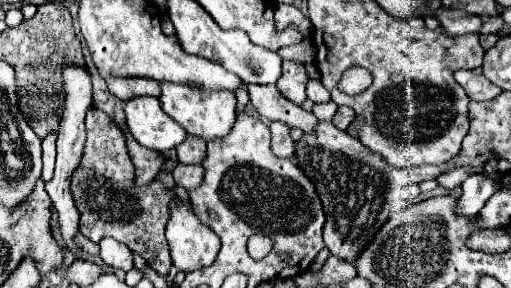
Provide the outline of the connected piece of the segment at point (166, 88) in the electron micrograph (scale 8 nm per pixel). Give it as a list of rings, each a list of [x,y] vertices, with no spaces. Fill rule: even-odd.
[[[160,82],[162,86],[162,110],[176,120],[190,136],[202,138],[204,142],[224,138],[236,120],[236,96],[226,94],[226,92],[214,92],[206,94],[206,90],[194,90],[192,86],[174,86],[172,82]]]

